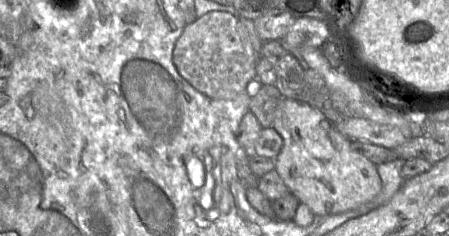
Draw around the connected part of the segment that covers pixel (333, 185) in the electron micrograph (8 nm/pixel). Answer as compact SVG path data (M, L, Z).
M282 98L273 121L273 129L283 139L283 147L274 160L275 170L289 192L300 203L309 207L314 216L322 217L345 213L371 202L381 191L382 182L376 166L352 147L352 141L343 136L326 116L308 103Z

